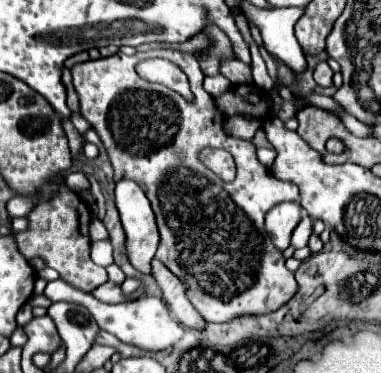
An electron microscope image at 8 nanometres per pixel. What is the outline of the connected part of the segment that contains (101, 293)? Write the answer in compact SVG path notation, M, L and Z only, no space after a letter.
M106 281L104 285L96 287L90 295L94 295L98 301L104 301L104 303L122 303L122 301L130 299L130 297L124 297L120 291L120 285L112 283L112 281Z

